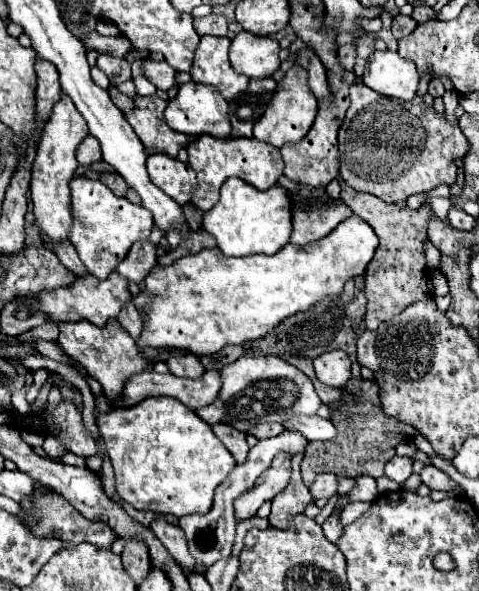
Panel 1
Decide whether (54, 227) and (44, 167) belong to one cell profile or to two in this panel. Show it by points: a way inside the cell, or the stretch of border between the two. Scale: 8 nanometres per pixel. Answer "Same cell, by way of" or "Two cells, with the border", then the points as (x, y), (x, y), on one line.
Same cell, by way of (54, 201)

